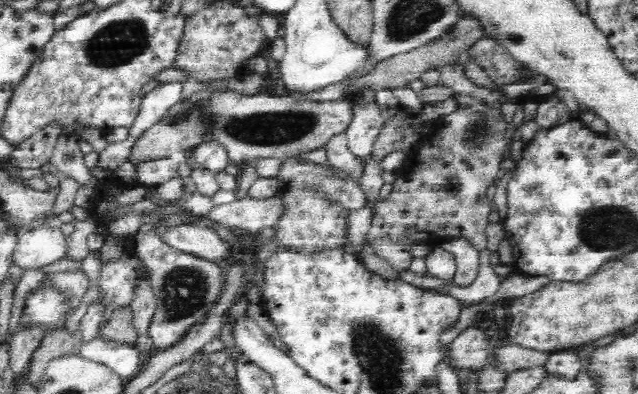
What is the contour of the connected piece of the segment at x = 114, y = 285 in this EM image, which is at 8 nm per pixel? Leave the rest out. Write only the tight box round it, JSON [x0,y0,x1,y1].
[92,235,148,310]

